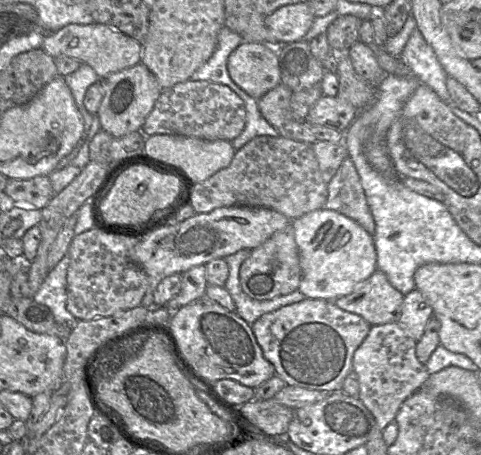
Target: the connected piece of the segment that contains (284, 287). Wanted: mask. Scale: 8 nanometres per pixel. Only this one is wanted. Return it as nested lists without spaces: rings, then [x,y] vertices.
[[[292,223],[251,251],[251,255],[240,267],[239,278],[243,292],[258,301],[272,300],[298,289],[301,281],[301,266]]]

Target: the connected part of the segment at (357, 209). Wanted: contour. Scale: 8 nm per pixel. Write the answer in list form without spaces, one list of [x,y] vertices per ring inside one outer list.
[[[349,156],[343,160],[327,188],[328,196],[324,208],[354,220],[373,236],[375,222],[360,177]]]

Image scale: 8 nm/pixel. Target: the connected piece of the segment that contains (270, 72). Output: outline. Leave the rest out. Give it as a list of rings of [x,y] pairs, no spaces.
[[[244,41],[230,54],[228,71],[232,80],[255,99],[281,83],[276,48],[267,43]]]

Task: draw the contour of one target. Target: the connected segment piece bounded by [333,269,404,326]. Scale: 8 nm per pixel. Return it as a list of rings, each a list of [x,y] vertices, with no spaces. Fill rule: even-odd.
[[[377,269],[352,293],[335,299],[334,304],[344,311],[355,313],[371,326],[399,320],[404,295],[396,290],[386,275]]]

